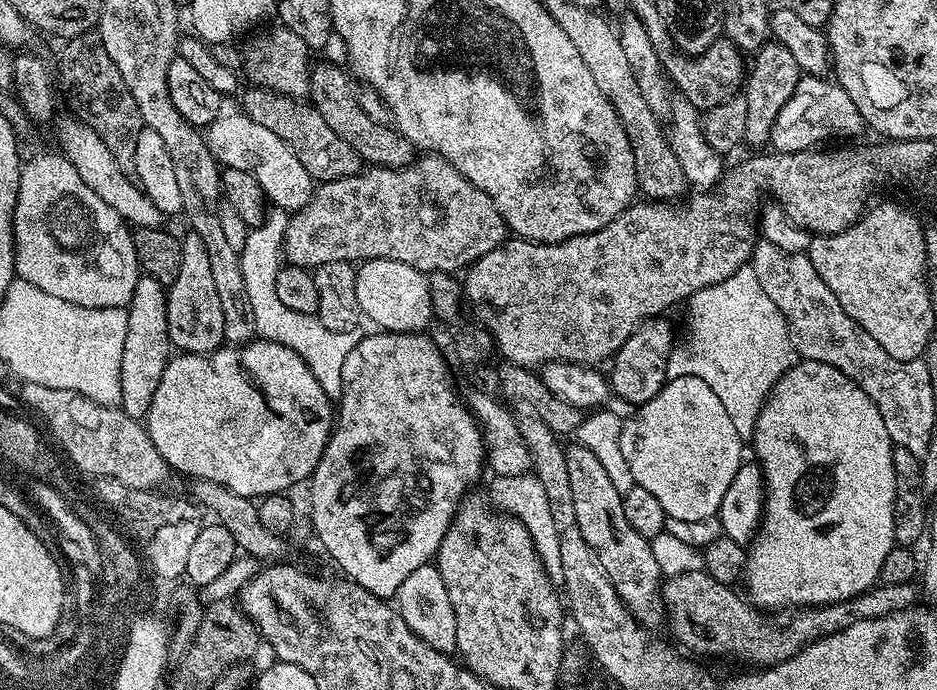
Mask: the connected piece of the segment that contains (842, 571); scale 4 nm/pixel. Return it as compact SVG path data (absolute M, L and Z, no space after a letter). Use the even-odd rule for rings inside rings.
M801 359L792 365L792 369L772 388L772 392L764 401L760 417L756 423L756 433L752 435L751 447L756 447L755 459L764 471L764 514L760 527L747 549L748 565L744 568L742 584L748 587L746 596L751 603L761 610L791 610L793 608L811 608L818 604L837 604L843 600L854 598L867 592L879 581L882 562L886 554L896 544L894 538L894 498L896 483L894 482L894 462L892 449L894 447L890 434L886 434L886 422L882 422L882 414L878 414L878 406L842 370L834 366L826 366L826 362L814 362Z

